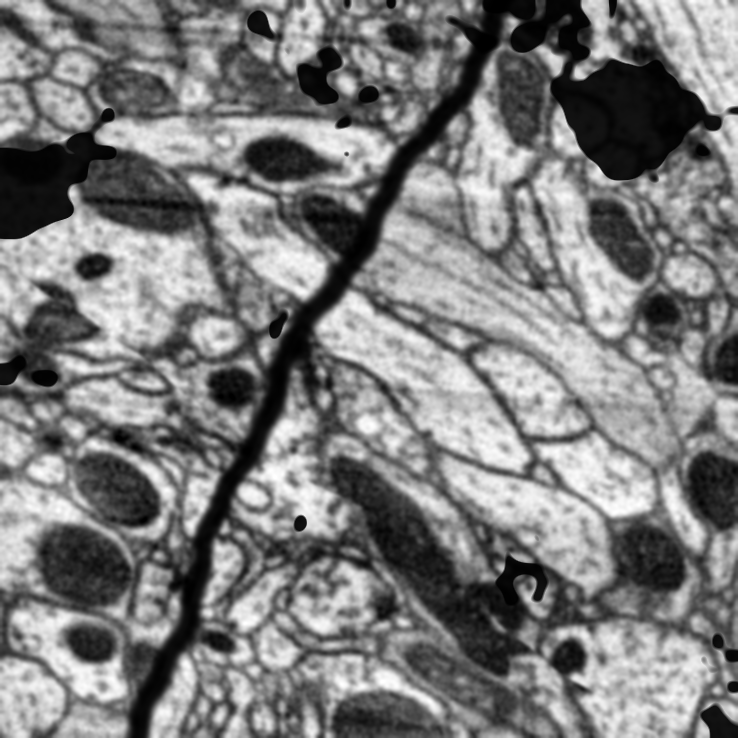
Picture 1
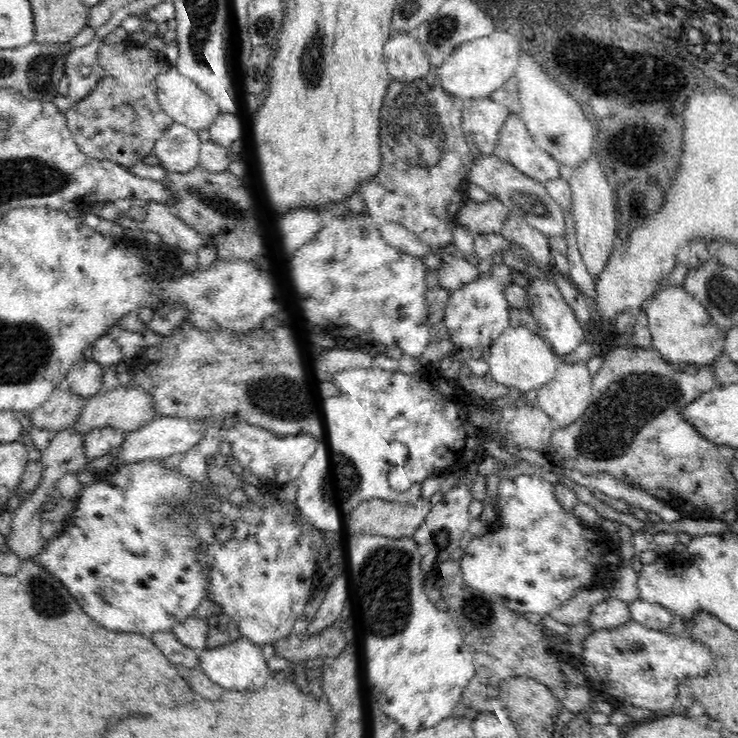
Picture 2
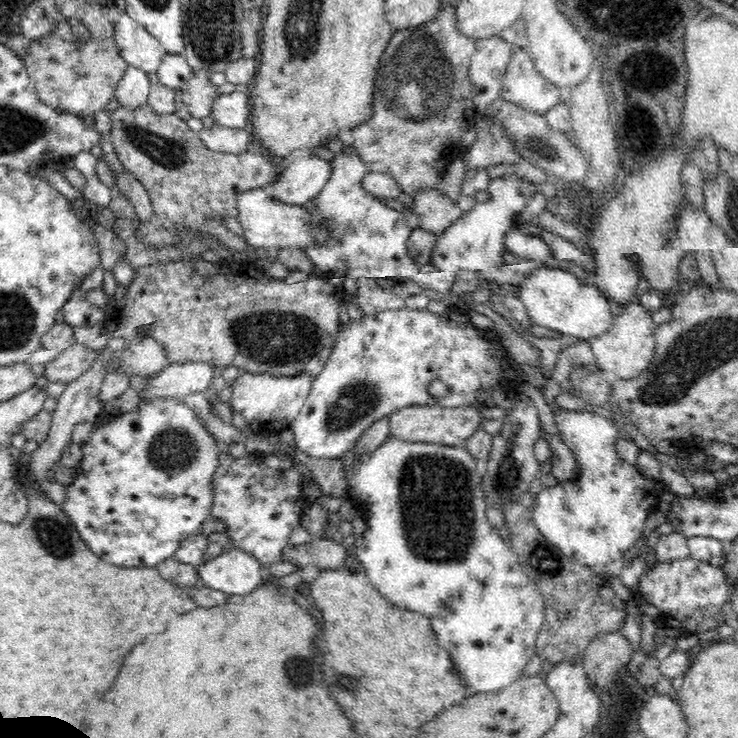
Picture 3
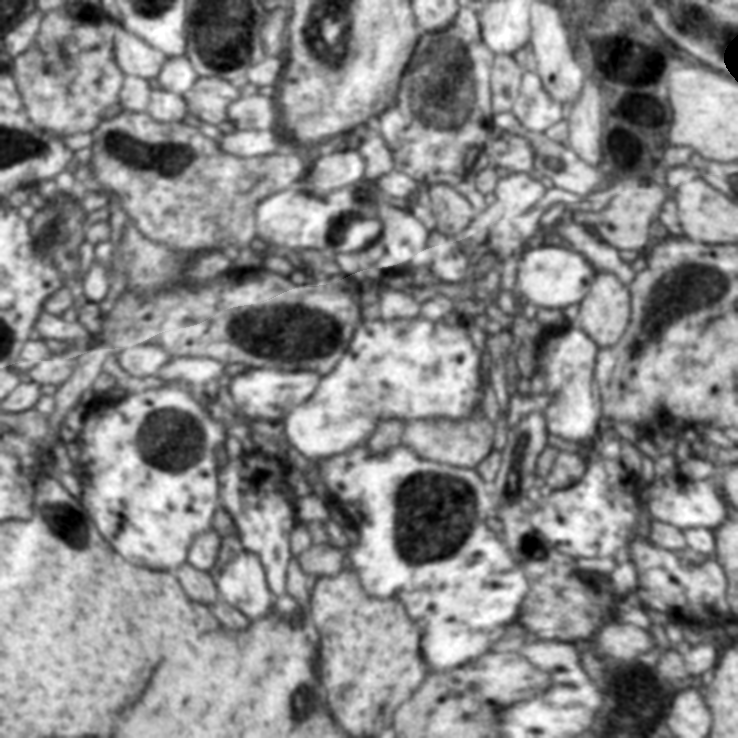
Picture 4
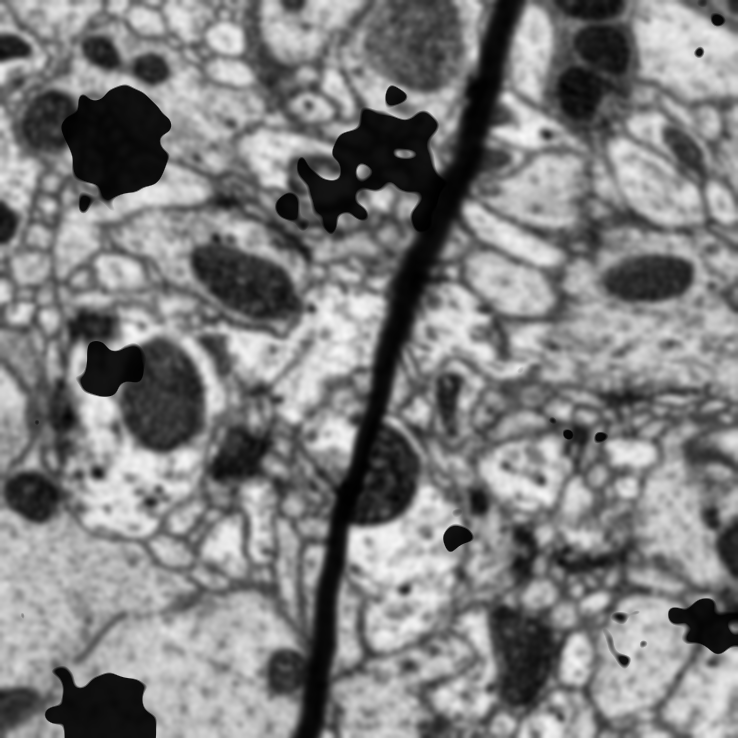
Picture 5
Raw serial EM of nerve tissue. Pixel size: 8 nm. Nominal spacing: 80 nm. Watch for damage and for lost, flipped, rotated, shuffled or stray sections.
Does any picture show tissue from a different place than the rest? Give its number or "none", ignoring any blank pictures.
1

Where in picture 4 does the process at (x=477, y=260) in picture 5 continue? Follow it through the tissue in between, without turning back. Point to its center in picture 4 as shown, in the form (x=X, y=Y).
(x=607, y=311)

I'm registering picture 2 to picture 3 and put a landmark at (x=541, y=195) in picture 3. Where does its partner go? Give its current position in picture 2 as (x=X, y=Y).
(x=542, y=255)

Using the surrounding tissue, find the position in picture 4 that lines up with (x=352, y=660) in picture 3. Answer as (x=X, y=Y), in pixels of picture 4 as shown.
(x=346, y=668)

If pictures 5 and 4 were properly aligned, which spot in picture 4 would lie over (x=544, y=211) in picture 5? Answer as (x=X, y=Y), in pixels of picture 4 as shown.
(x=629, y=238)

